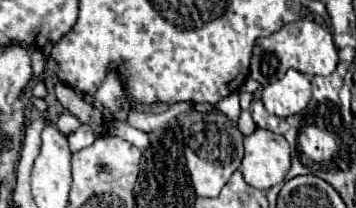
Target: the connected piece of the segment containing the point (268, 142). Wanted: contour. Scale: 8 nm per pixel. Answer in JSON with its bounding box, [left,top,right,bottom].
[241,128,289,190]

